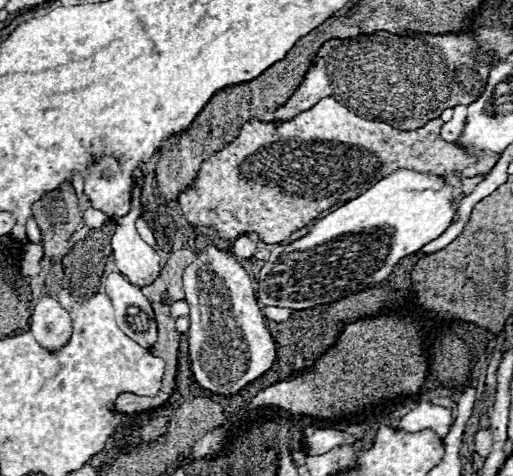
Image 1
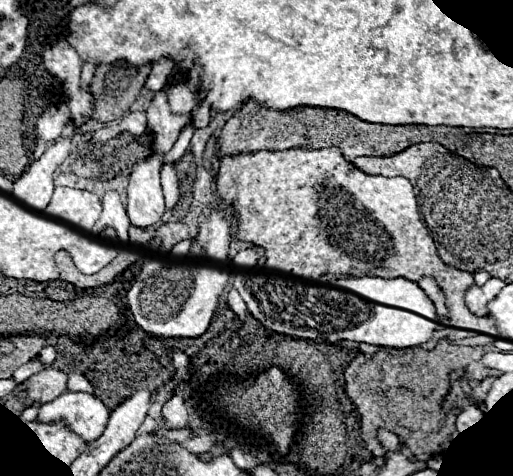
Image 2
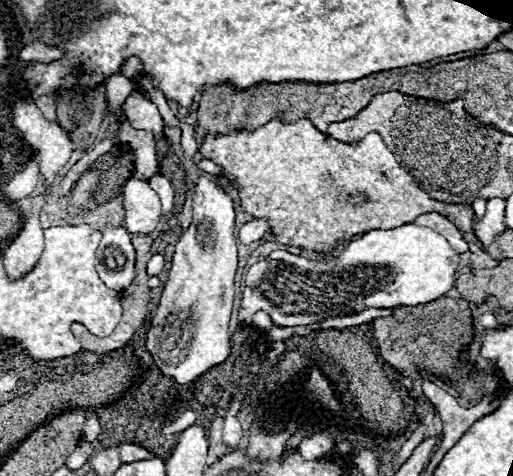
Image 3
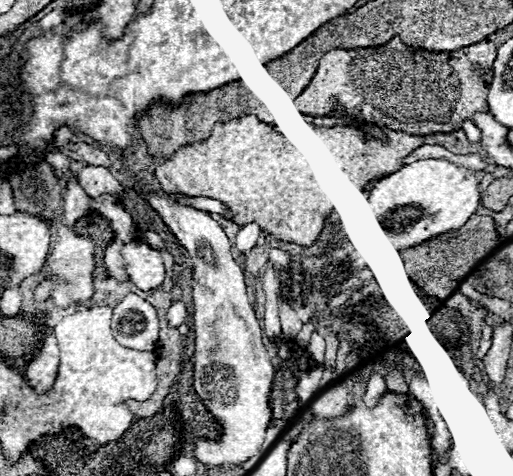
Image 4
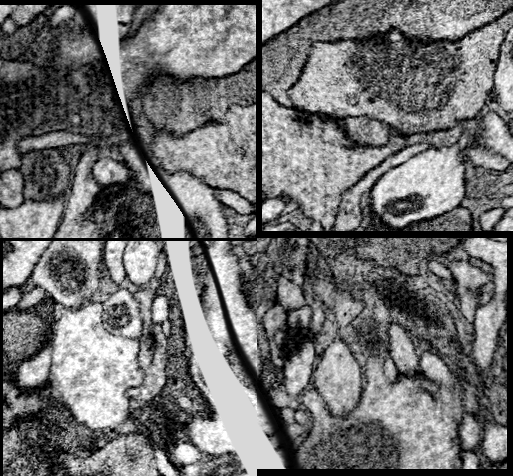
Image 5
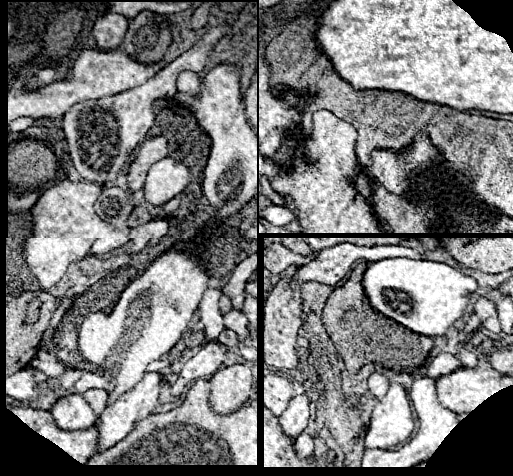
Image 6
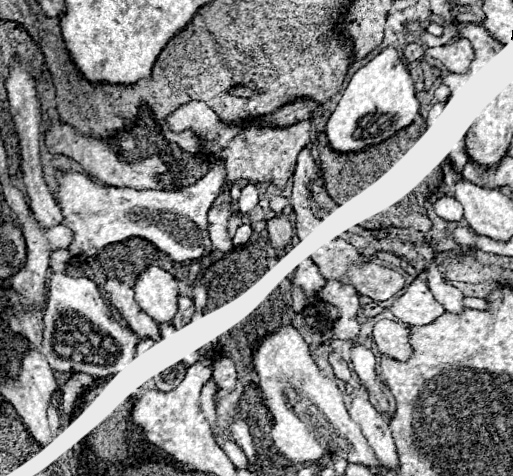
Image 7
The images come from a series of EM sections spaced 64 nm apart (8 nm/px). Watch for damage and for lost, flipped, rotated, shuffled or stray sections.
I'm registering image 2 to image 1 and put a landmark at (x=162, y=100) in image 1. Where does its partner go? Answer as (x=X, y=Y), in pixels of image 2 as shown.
(x=274, y=82)

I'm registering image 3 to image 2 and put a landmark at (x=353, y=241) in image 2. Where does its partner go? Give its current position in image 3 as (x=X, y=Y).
(x=347, y=205)

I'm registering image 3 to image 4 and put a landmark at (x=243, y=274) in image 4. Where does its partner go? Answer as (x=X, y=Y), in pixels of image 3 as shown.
(x=235, y=256)

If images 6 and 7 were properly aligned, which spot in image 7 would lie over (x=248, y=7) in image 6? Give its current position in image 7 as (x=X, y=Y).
(x=27, y=145)

